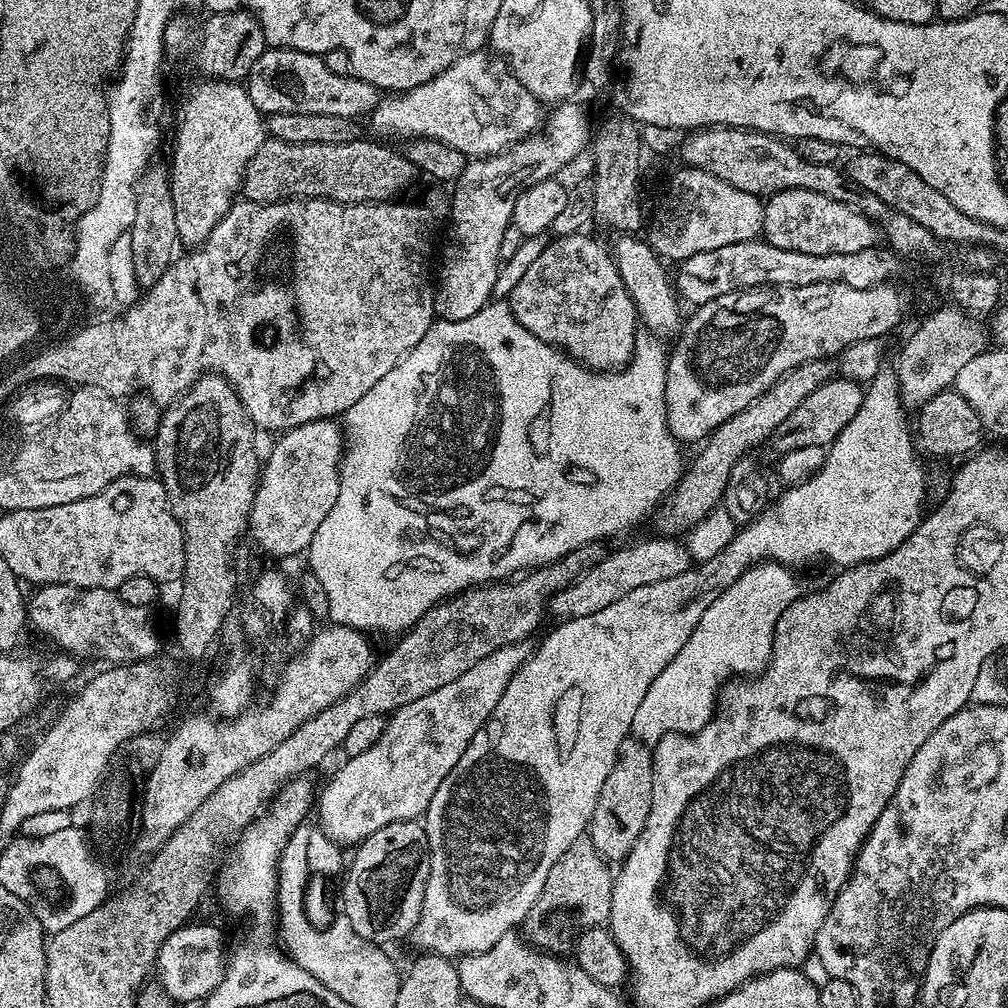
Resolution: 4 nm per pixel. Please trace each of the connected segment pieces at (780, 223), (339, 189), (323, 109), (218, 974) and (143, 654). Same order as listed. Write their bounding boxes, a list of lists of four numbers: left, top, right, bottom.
[[763,190,878,254],[242,138,418,204],[246,47,382,118],[154,922,226,1003],[26,584,160,664]]

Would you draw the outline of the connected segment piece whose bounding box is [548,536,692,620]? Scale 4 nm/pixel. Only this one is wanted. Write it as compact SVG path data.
M670 536L657 537L622 548L610 555L603 555L598 563L593 564L551 597L549 611L553 611L560 620L589 617L590 614L605 609L639 586L662 582L684 573L692 562L687 545L681 541L674 541L677 539Z

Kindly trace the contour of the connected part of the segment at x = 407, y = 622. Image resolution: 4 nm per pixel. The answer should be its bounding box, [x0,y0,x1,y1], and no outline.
[306,300,686,634]

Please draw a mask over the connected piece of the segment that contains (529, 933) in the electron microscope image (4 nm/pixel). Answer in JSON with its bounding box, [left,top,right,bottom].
[522,839,614,954]

